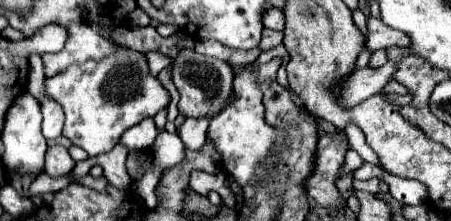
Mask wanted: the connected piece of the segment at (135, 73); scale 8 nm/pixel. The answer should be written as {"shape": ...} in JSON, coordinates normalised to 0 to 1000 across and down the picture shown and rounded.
{"shape":[[[273,231],[273,249],[246,249],[246,267],[224,285],[193,276],[180,303],[153,303],[104,357],[104,421],[118,430],[144,502],[140,611],[197,701],[246,683],[282,575],[322,529],[339,529],[375,466],[375,421],[353,357],[330,339],[326,267],[308,231]]]}

